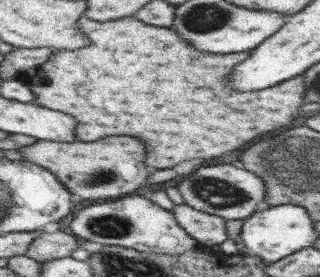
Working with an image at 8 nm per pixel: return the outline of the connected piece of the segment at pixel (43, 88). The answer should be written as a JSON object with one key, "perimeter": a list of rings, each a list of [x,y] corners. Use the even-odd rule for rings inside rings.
{"perimeter":[[[85,16],[78,19],[78,30],[88,38],[88,44],[78,50],[58,50],[36,68],[36,80],[30,84],[34,96],[32,104],[70,114],[76,120],[76,141],[86,142],[104,136],[132,136],[144,144],[144,164],[152,168],[172,168],[184,160],[218,158],[234,148],[240,148],[254,140],[258,134],[274,128],[288,126],[292,110],[304,103],[302,76],[286,80],[274,88],[258,92],[224,92],[222,76],[228,74],[230,66],[238,64],[246,54],[200,54],[184,44],[176,32],[168,28],[156,28],[132,17],[96,22]]]}

